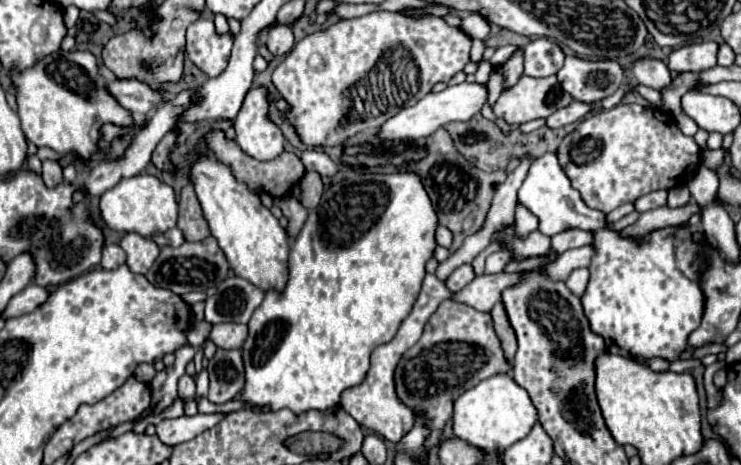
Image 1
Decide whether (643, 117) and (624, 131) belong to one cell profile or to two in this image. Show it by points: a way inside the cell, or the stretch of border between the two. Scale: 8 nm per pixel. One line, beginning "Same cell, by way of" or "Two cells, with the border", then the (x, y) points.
Same cell, by way of (633, 125)

